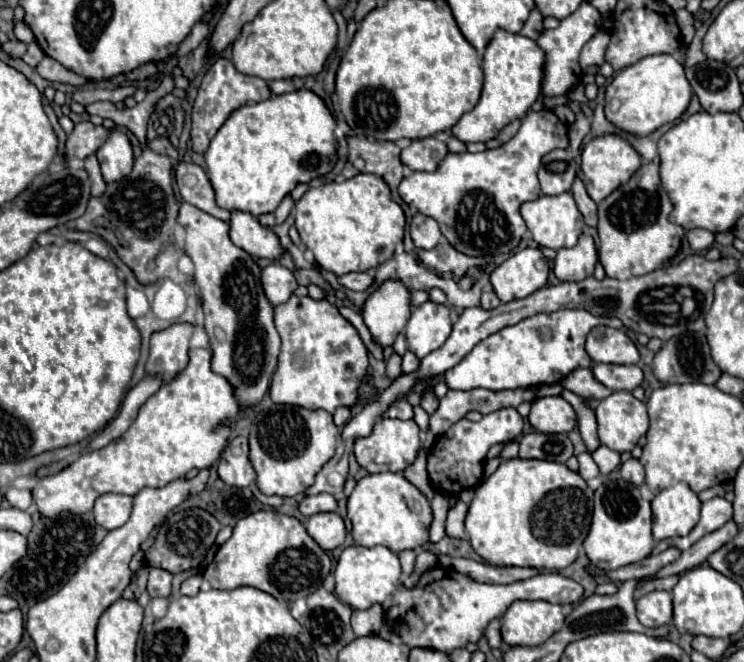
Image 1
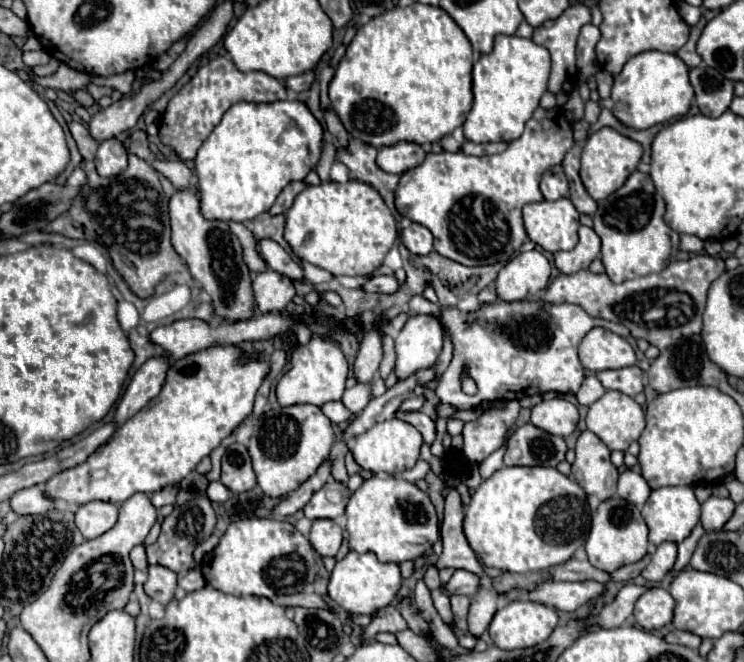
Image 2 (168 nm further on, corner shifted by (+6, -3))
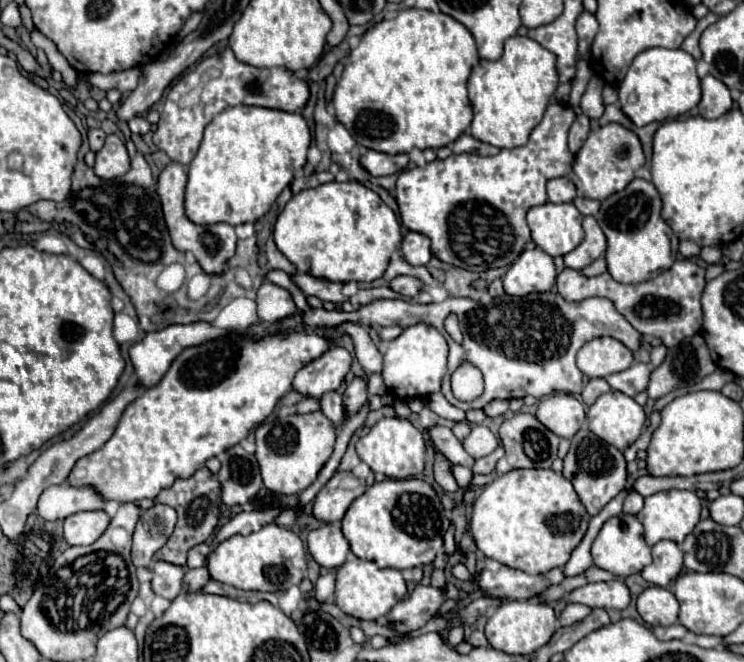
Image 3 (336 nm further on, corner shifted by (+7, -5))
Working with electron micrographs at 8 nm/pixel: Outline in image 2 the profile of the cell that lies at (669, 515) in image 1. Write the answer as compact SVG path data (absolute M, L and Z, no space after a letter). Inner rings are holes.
M686 485L684 487L660 487L650 493L650 497L642 509L642 517L650 529L648 541L652 545L660 545L664 541L680 543L692 533L692 529L700 521L700 503L696 501L692 487L686 487Z

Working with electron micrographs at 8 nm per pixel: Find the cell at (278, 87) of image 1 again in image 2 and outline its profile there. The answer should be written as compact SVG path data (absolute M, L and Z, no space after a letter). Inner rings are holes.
M306 71L306 73L302 73L302 75L294 75L294 77L288 77L286 79L286 87L290 89L290 91L296 91L296 93L300 93L300 91L306 91L312 83L314 83L314 71Z

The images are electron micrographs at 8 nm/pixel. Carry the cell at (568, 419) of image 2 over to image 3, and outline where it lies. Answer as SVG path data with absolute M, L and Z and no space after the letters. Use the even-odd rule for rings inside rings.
M559 393L539 403L537 419L557 437L571 439L585 421L585 409L577 397Z

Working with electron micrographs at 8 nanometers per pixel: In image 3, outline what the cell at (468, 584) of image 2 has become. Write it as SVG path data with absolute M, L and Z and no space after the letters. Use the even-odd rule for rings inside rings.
M417 585L411 597L399 601L387 619L391 621L391 627L395 627L401 633L411 633L413 629L423 627L443 605L447 599L447 587L437 589L437 587L425 587Z

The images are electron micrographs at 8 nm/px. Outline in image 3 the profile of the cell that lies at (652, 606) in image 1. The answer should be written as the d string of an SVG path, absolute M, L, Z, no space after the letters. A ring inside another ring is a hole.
M649 587L637 599L637 611L651 627L677 623L679 603L675 595L665 587Z

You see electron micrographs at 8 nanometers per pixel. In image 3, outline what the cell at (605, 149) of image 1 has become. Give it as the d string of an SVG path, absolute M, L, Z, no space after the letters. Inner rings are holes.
M609 123L591 131L579 153L575 155L573 173L579 177L583 195L589 199L607 199L609 195L623 191L627 183L635 177L635 171L645 163L645 155L637 135L619 123Z

